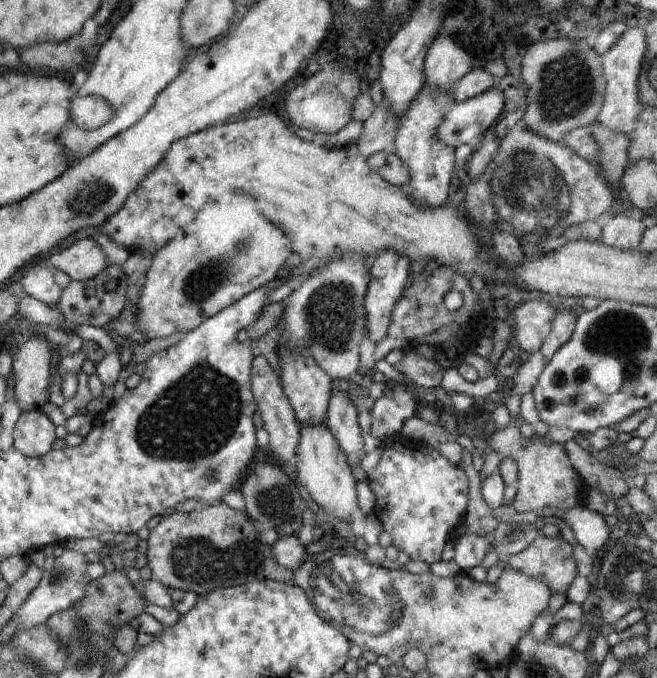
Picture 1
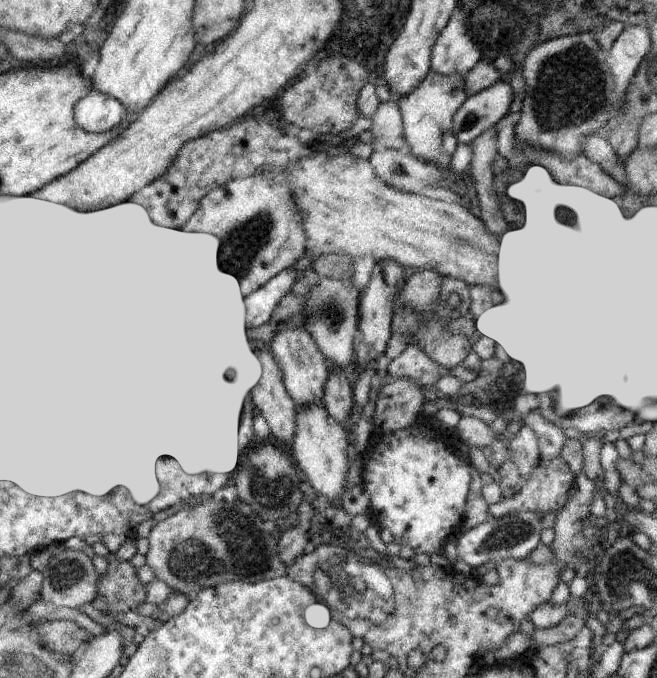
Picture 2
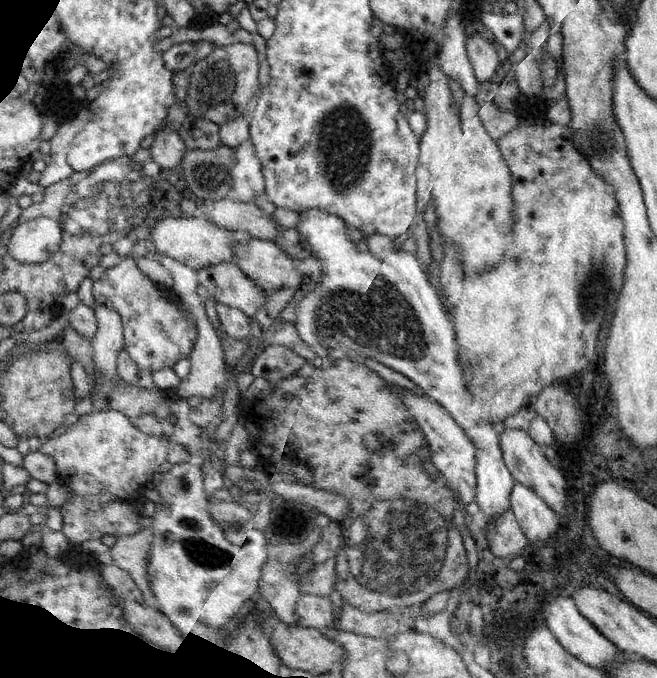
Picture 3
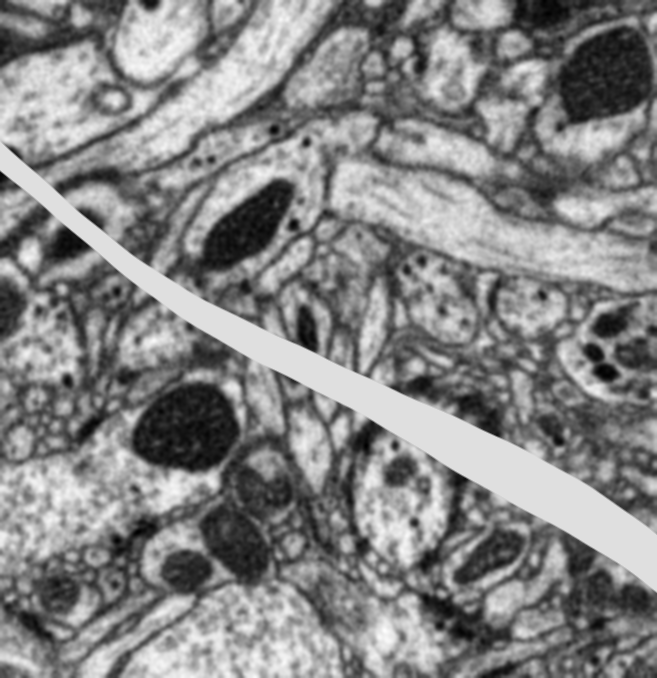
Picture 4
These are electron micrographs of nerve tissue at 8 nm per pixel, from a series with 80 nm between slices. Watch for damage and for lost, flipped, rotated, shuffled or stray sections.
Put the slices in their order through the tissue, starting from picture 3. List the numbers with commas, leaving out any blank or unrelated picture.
3, 1, 2, 4

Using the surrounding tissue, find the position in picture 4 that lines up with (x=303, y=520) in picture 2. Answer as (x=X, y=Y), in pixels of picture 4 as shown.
(x=297, y=532)

